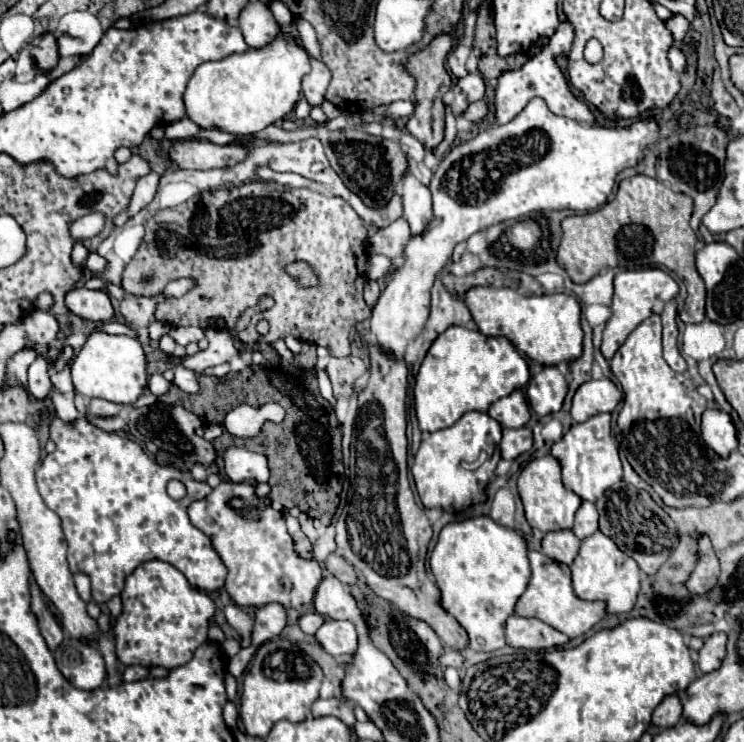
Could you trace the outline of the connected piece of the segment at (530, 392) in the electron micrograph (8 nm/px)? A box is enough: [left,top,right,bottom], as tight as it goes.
[526,367,566,415]

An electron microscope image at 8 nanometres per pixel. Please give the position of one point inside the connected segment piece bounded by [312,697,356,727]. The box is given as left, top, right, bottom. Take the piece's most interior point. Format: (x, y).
(321, 707)

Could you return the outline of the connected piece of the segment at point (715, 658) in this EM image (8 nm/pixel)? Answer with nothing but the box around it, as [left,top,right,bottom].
[698,633,726,673]

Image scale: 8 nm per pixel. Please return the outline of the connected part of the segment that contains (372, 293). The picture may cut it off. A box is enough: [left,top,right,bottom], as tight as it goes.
[364,281,380,307]

